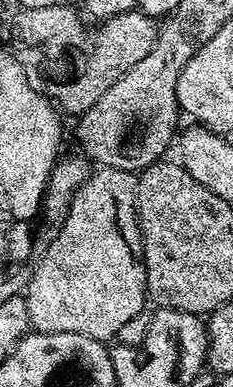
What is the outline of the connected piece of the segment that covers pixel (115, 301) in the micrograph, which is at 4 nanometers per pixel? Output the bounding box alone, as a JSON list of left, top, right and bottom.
[26,166,148,342]

